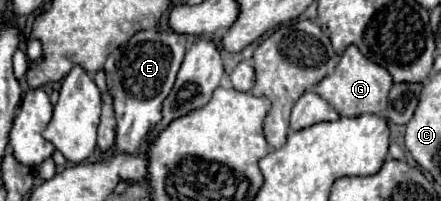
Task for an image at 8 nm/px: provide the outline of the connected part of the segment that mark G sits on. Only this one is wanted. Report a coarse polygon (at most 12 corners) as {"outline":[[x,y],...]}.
{"outline":[[348,46],[314,92],[340,116],[382,114],[392,76]]}

